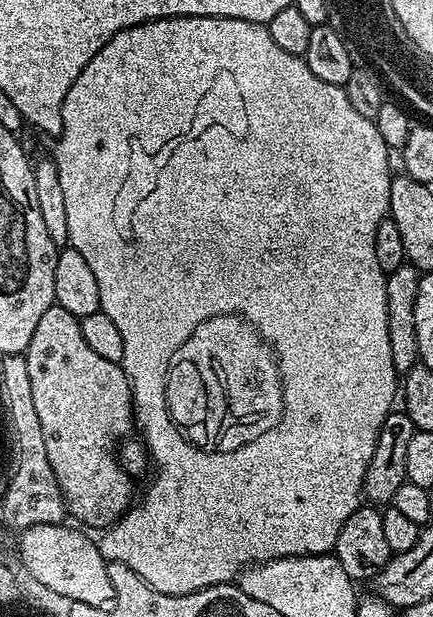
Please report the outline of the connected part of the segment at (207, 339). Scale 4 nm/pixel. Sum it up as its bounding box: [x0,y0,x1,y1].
[51,17,399,595]

